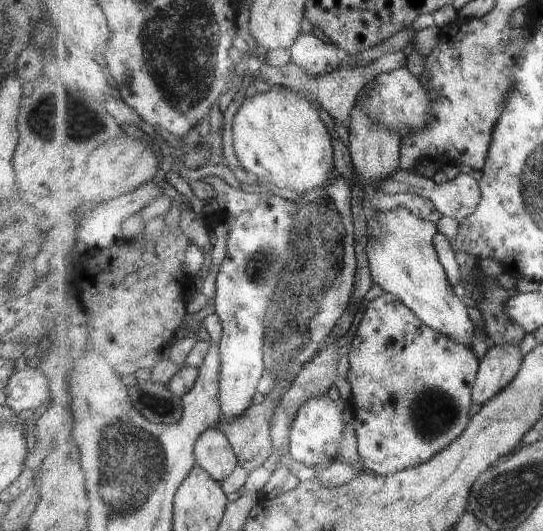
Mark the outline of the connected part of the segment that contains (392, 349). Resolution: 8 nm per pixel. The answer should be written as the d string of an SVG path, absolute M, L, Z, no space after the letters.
M386 292L370 301L364 314L357 338L348 350L351 400L357 418L362 464L369 472L388 476L430 462L466 432L473 421L470 412L475 403L474 383L482 361L474 353L472 345L456 342L422 322L397 294Z

